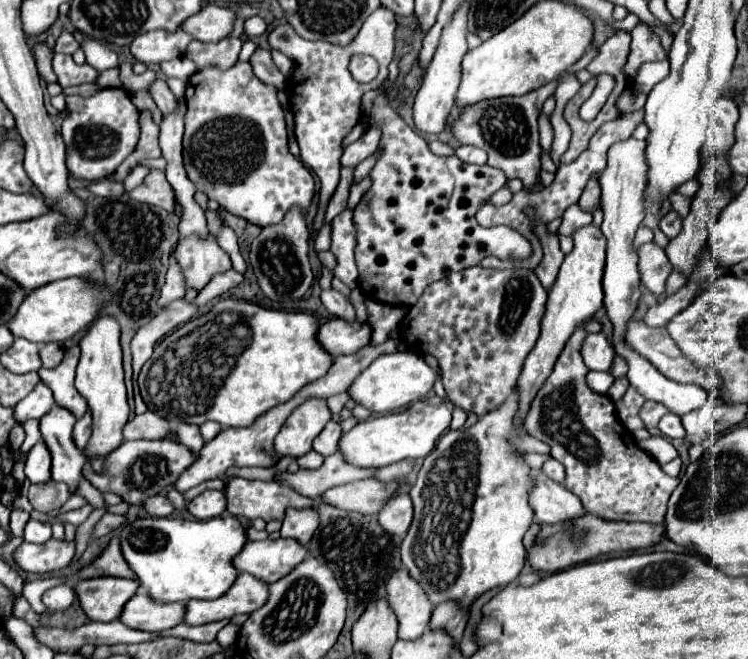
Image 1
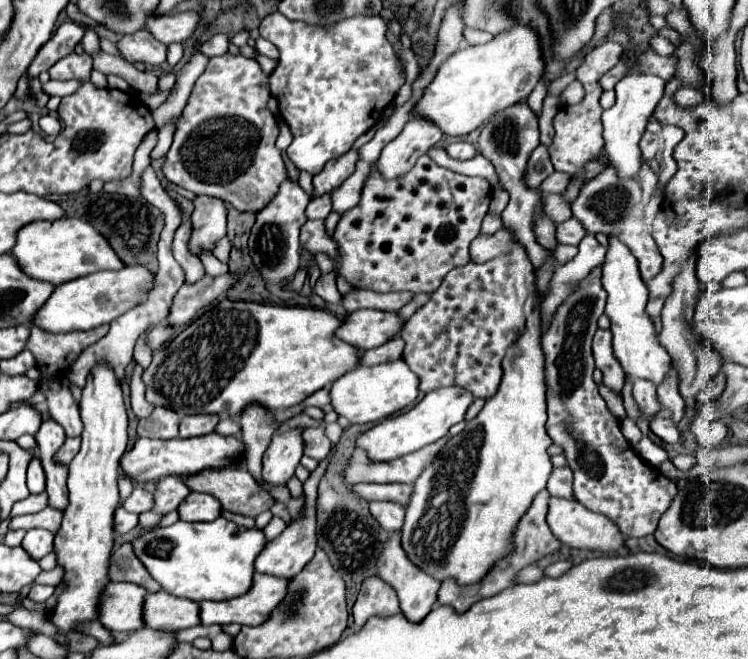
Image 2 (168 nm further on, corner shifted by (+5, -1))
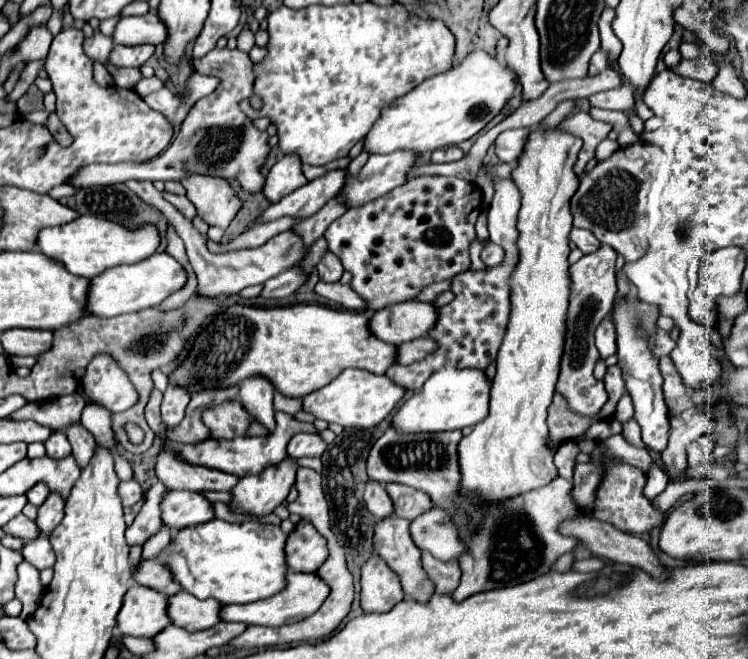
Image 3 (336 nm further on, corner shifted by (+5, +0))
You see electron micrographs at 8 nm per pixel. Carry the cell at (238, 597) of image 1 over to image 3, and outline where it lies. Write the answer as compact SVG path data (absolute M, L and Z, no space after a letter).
M289 573L287 587L279 595L273 595L255 603L247 603L247 605L225 605L223 621L243 621L247 625L269 625L269 627L291 625L313 615L329 597L329 591L331 591L329 585L317 573Z

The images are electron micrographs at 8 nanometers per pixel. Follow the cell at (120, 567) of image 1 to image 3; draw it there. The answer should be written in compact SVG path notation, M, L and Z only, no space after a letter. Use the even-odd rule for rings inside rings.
M157 559L141 561L141 567L135 573L135 581L139 585L151 587L151 589L155 589L159 593L165 593L165 595L175 595L175 593L181 591L181 585L173 579L169 567L159 563ZM171 585L173 585L173 591L171 591Z

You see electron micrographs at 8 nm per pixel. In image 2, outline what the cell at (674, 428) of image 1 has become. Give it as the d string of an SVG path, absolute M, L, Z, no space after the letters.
M655 416L651 420L651 430L667 444L675 444L681 440L681 432L677 428L677 424L671 418L663 418L663 416Z

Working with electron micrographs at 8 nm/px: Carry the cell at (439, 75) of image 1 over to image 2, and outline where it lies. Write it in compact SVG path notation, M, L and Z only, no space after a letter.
M411 116L401 134L383 148L377 160L379 170L387 178L405 174L413 168L419 156L423 156L431 146L435 146L441 140L441 136L441 130L435 128L435 124L429 118Z

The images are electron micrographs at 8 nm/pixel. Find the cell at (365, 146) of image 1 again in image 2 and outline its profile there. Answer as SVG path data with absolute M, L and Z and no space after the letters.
M349 150L341 158L327 162L323 172L313 178L313 186L315 186L315 194L313 196L327 194L333 188L341 186L355 172L357 160L359 160L359 150Z

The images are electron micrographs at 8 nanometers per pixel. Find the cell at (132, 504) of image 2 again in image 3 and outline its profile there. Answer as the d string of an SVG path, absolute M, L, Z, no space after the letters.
M129 479L129 481L121 481L117 491L119 491L119 497L121 497L123 507L131 507L131 505L135 505L135 503L141 499L141 495L143 495L141 485L139 485L137 481L133 481L133 479Z

